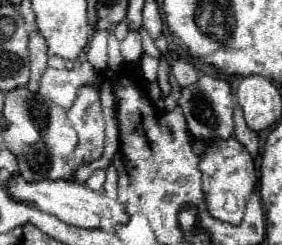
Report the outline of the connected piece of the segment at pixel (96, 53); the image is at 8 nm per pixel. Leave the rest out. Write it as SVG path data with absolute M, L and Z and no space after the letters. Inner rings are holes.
M93 34L89 42L89 52L87 60L93 64L95 70L105 70L107 68L107 36L109 34Z

